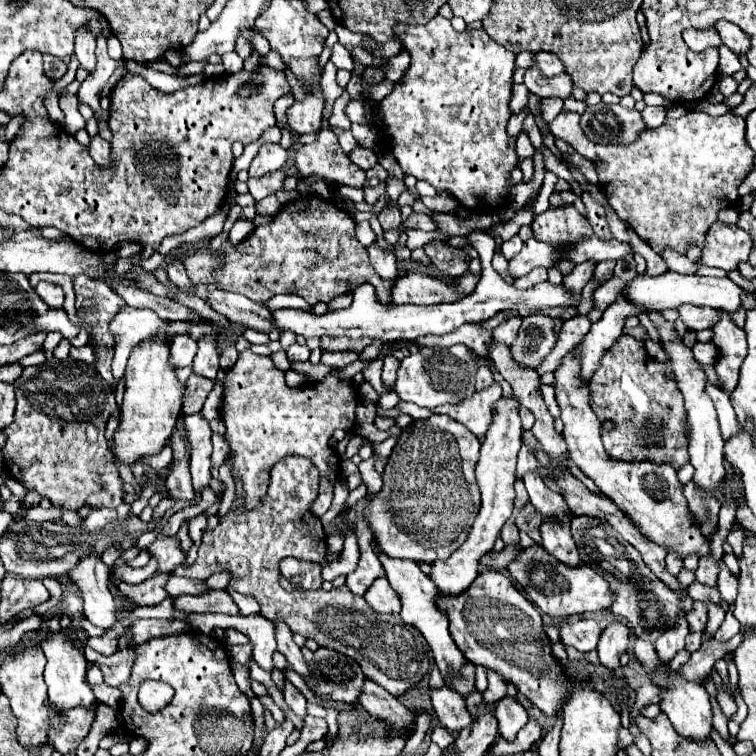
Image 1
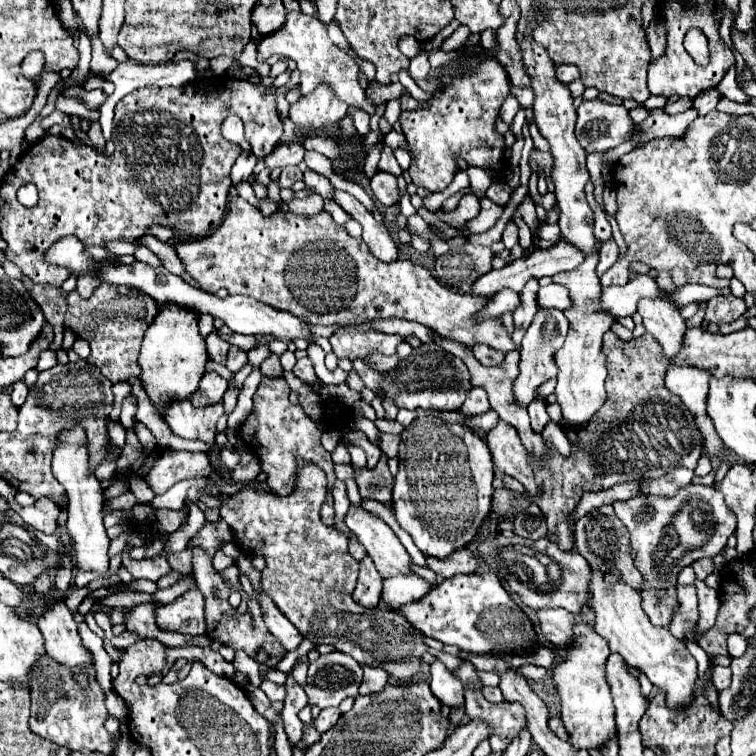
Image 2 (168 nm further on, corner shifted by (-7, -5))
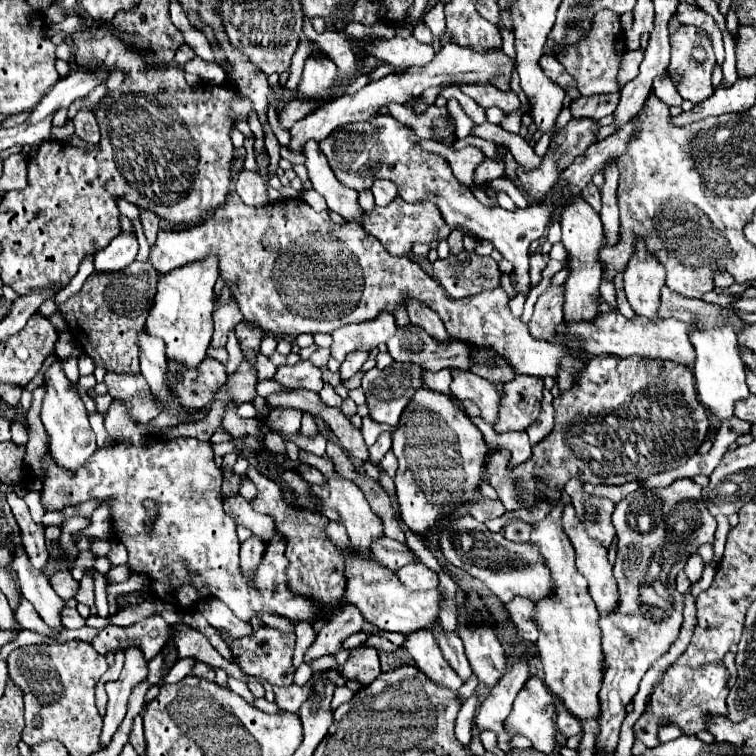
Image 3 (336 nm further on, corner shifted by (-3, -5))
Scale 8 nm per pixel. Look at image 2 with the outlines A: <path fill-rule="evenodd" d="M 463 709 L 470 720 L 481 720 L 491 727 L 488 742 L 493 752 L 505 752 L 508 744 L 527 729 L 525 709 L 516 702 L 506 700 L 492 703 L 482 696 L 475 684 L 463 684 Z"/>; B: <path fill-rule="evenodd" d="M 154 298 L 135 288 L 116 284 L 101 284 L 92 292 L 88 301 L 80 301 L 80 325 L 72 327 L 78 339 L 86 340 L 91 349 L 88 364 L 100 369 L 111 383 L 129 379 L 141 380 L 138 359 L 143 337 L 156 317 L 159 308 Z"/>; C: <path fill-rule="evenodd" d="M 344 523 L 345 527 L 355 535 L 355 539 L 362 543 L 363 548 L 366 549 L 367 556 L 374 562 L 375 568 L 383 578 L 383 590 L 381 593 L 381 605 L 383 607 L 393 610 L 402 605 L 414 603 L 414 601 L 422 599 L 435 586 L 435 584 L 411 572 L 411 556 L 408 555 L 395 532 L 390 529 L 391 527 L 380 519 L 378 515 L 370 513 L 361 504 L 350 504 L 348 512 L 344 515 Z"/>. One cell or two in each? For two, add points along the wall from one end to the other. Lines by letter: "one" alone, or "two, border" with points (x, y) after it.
A: one
B: one
C: two, border (411, 573), (397, 573), (383, 578)

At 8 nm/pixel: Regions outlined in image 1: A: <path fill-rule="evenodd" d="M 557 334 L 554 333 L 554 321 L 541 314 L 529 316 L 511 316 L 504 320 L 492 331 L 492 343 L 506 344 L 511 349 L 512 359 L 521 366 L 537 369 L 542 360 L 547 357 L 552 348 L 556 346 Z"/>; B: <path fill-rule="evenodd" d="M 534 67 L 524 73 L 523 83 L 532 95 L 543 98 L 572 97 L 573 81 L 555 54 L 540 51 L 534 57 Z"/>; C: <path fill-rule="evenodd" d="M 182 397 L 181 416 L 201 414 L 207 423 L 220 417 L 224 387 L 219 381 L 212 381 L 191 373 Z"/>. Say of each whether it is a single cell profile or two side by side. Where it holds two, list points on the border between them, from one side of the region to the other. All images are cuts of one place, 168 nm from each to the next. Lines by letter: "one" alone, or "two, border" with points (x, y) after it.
A: two, border (523, 316), (515, 339), (509, 346)
B: two, border (535, 66), (540, 73), (547, 77), (563, 72)
C: two, border (216, 381), (199, 410), (200, 412)

